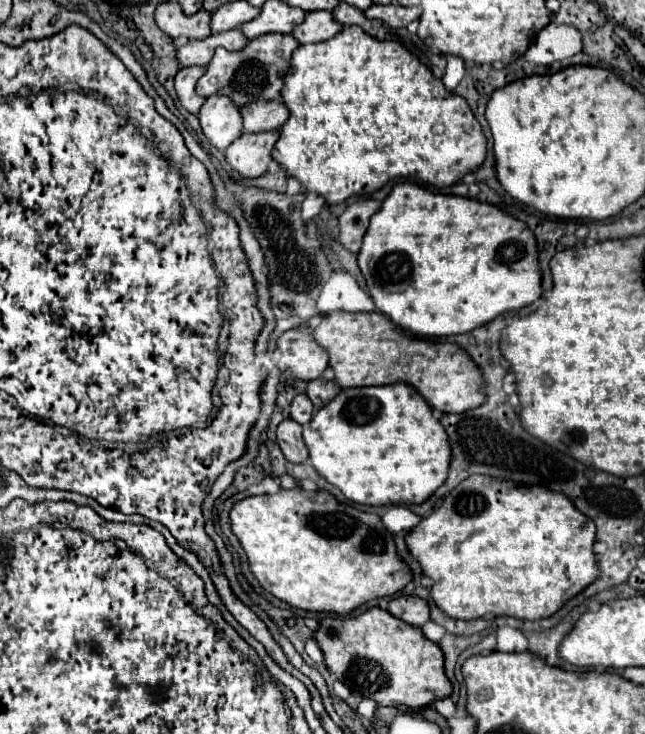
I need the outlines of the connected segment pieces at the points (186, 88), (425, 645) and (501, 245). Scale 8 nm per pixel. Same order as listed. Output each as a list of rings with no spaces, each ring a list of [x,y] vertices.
[[[186,66],[186,68],[180,68],[180,72],[176,74],[176,92],[178,92],[180,104],[192,114],[198,114],[200,106],[206,102],[202,96],[196,94],[196,82],[204,74],[204,70],[206,68],[202,66]]]
[[[370,608],[356,618],[324,618],[320,620],[320,630],[314,634],[320,644],[330,672],[338,676],[348,688],[352,688],[354,676],[354,694],[360,698],[370,698],[380,706],[408,706],[410,710],[422,710],[436,700],[448,698],[452,694],[452,684],[444,674],[444,654],[438,644],[430,642],[420,628],[410,626],[382,608]]]
[[[400,182],[392,188],[392,192],[388,194],[388,198],[382,202],[382,208],[372,216],[368,232],[364,236],[364,244],[360,248],[358,254],[358,264],[360,270],[368,282],[368,290],[370,296],[376,304],[376,310],[380,310],[384,316],[388,316],[396,326],[400,326],[404,332],[420,336],[420,338],[440,338],[440,336],[452,336],[452,334],[464,334],[470,332],[482,324],[488,324],[490,320],[494,320],[498,314],[522,308],[532,304],[534,300],[540,298],[540,282],[542,282],[542,274],[540,274],[540,266],[538,266],[538,246],[532,234],[530,240],[530,228],[516,220],[514,216],[502,212],[500,208],[482,202],[482,200],[472,200],[472,198],[462,198],[462,196],[452,196],[452,194],[434,194],[426,188],[422,188],[416,182]]]

